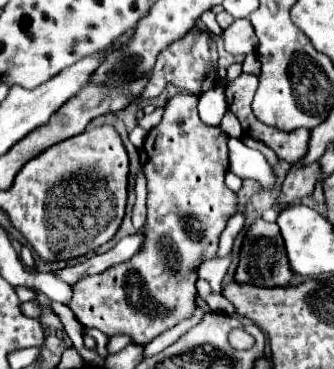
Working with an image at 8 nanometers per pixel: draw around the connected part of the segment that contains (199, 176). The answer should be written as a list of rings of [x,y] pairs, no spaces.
[[[178,93],[166,103],[160,125],[146,135],[142,147],[148,155],[144,165],[144,175],[148,179],[148,217],[142,231],[144,243],[130,261],[108,267],[98,275],[90,275],[72,287],[74,297],[68,307],[84,327],[96,327],[108,337],[128,335],[134,345],[146,345],[160,333],[196,313],[198,267],[202,261],[216,257],[220,233],[224,231],[228,219],[238,211],[238,197],[224,183],[224,175],[228,171],[228,133],[224,133],[222,127],[202,123],[196,105],[196,95]]]

